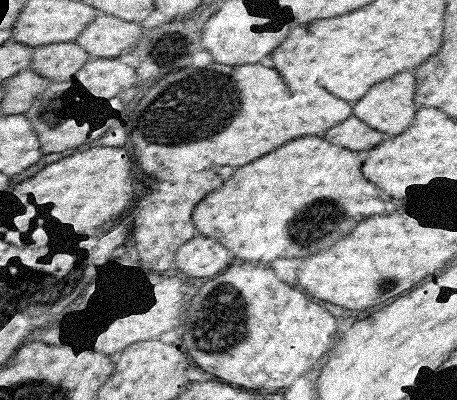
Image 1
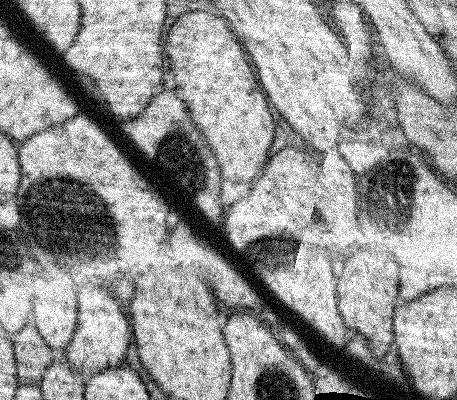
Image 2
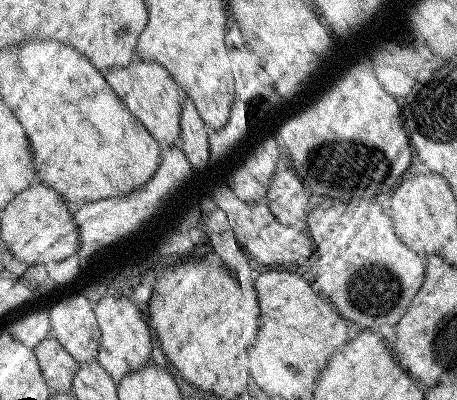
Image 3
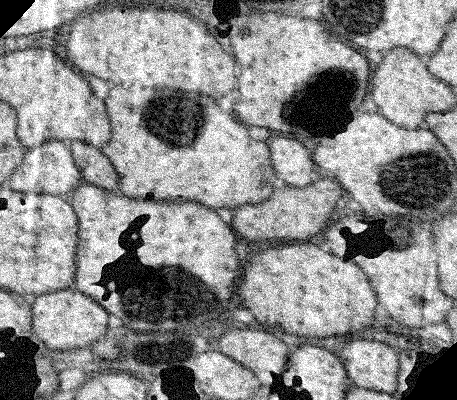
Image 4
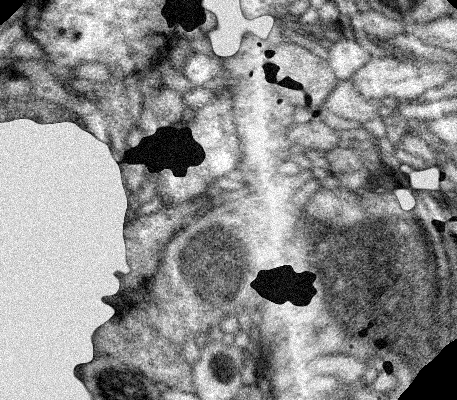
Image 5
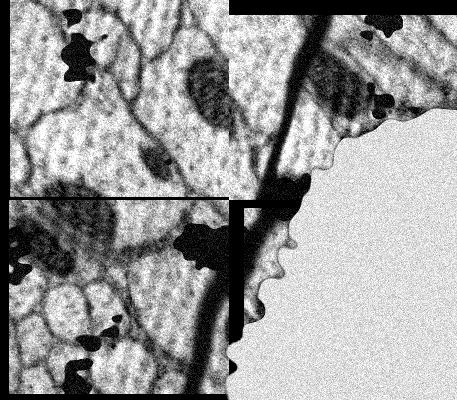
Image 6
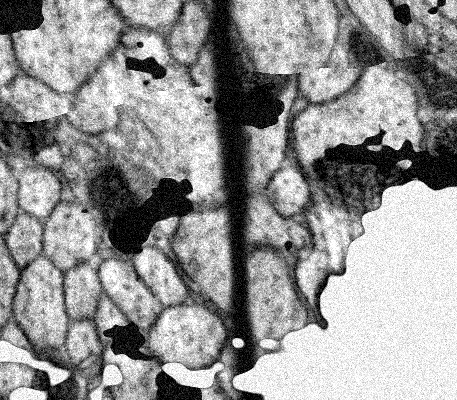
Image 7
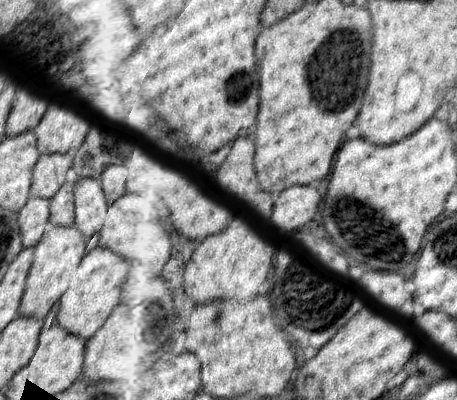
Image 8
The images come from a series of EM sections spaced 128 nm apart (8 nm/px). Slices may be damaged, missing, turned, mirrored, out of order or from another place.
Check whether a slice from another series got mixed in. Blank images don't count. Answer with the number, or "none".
5

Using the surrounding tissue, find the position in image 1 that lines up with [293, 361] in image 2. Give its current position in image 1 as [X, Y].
[89, 285]

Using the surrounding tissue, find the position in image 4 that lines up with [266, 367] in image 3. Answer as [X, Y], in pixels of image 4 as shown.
[418, 314]

